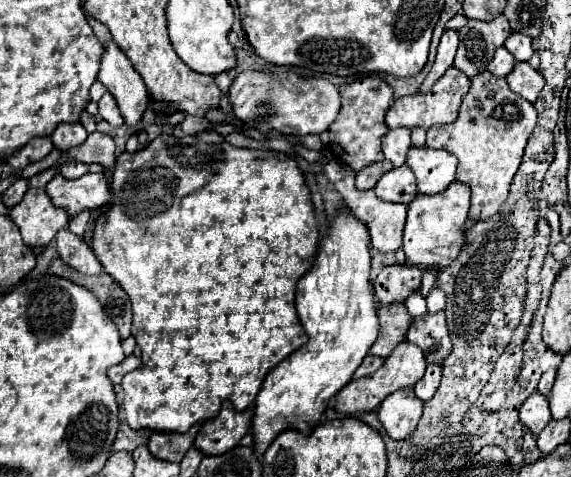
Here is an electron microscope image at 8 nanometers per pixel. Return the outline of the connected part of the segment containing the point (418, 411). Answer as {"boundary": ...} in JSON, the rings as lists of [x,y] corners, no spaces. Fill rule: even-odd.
{"boundary":[[[410,387],[390,393],[378,407],[378,417],[392,439],[408,439],[422,417],[424,401]]]}

